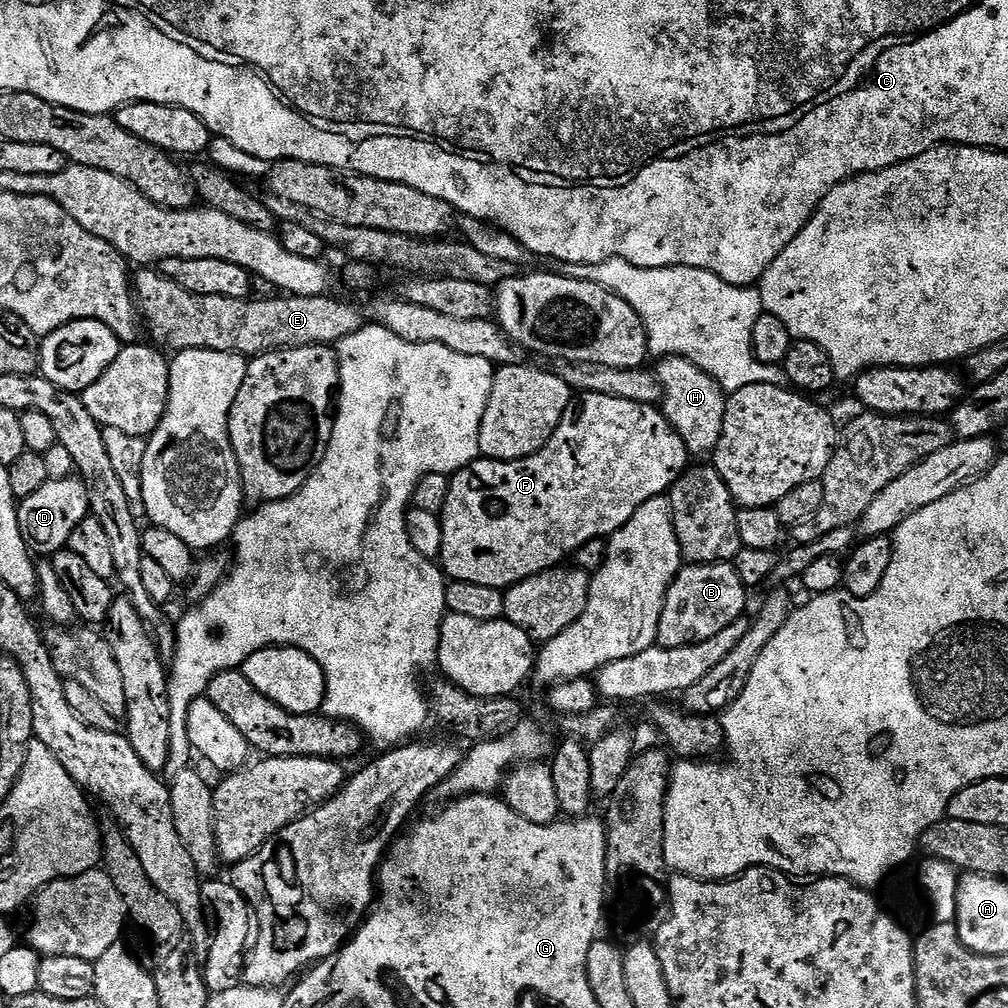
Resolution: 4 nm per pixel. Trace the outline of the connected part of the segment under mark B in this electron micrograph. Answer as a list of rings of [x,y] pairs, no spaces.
[[[731,563],[692,564],[681,567],[666,594],[662,608],[662,618],[656,635],[659,647],[681,648],[691,644],[701,644],[714,634],[722,634],[726,626],[745,615],[749,589],[744,587],[742,578],[738,578]]]

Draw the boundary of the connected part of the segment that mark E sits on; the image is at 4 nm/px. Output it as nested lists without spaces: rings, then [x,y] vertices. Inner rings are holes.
[[[148,266],[137,272],[140,273],[137,276],[135,273],[134,276],[134,296],[138,301],[139,315],[147,331],[148,328],[152,331],[153,338],[157,340],[155,343],[172,354],[185,352],[191,348],[212,348],[216,352],[237,352],[242,357],[251,358],[267,352],[277,352],[280,348],[301,348],[311,344],[335,346],[342,338],[353,336],[366,324],[366,316],[364,320],[363,314],[354,305],[346,304],[342,300],[334,300],[331,295],[280,294],[275,297],[277,300],[256,300],[257,298],[239,300],[221,296],[203,296],[178,286],[178,282],[166,278],[164,273],[155,267]]]

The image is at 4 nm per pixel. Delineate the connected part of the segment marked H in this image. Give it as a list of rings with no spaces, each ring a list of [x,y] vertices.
[[[681,356],[661,359],[654,368],[657,379],[664,388],[662,411],[670,426],[682,438],[693,457],[715,453],[722,438],[722,428],[726,418],[728,396],[720,383],[706,374],[694,362]]]

